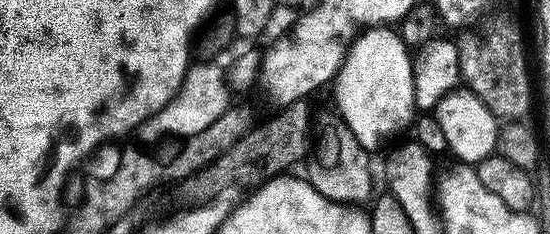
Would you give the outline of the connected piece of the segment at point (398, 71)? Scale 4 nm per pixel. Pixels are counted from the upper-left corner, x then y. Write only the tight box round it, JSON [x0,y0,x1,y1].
[333,26,417,153]

